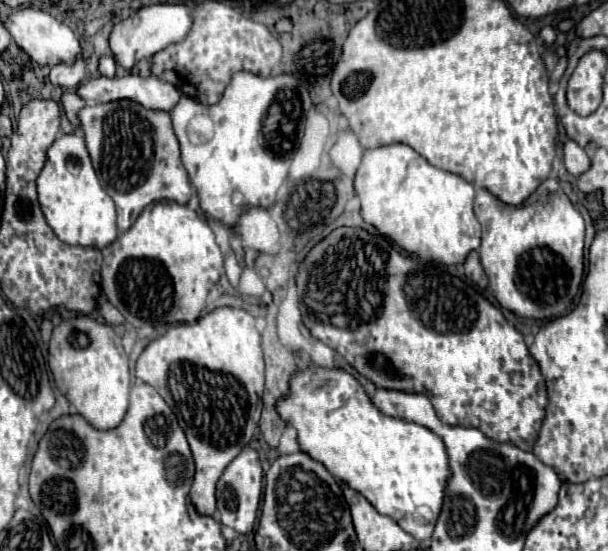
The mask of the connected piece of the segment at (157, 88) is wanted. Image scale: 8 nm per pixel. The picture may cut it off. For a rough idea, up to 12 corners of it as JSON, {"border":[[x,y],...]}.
{"border":[[155,76],[93,78],[77,86],[85,102],[133,100],[173,110],[181,92]]}

